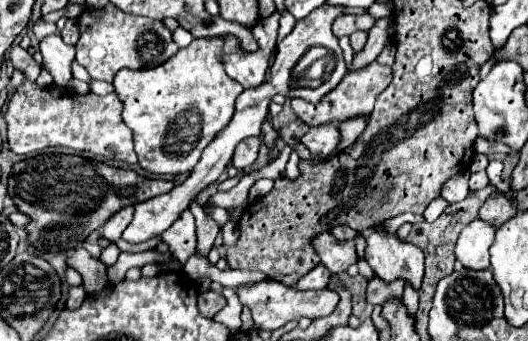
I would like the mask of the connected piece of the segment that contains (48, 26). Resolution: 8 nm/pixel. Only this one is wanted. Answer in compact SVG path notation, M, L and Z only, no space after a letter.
M39 19L34 27L33 30L35 32L35 35L39 40L42 40L42 38L49 36L50 34L58 34L60 35L61 31L58 30L55 23L47 23L43 20Z

